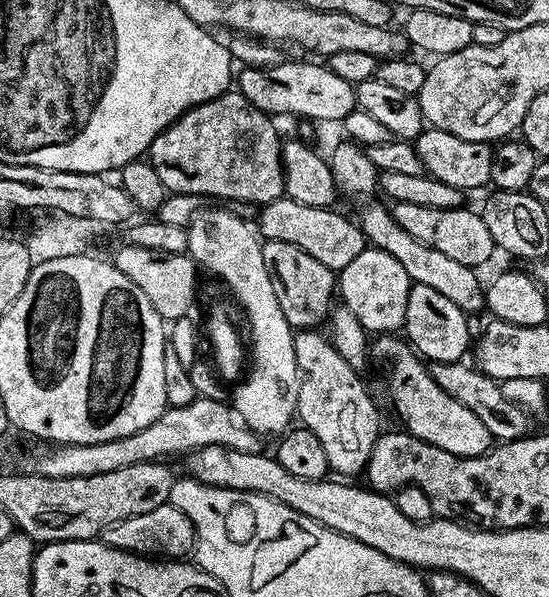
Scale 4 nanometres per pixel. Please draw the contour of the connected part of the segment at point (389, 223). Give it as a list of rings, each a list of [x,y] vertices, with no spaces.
[[[374,202],[364,207],[360,225],[367,243],[375,250],[383,250],[388,252],[388,256],[393,256],[403,266],[404,272],[408,272],[411,283],[428,284],[428,288],[448,296],[448,300],[452,300],[452,304],[456,304],[456,308],[463,310],[467,316],[474,316],[478,309],[483,309],[484,282],[478,279],[479,271],[473,266],[460,264],[460,260],[451,260],[449,256],[444,256],[444,252],[436,252],[436,248],[416,240],[416,236],[410,236],[396,222],[389,205],[381,206]]]

